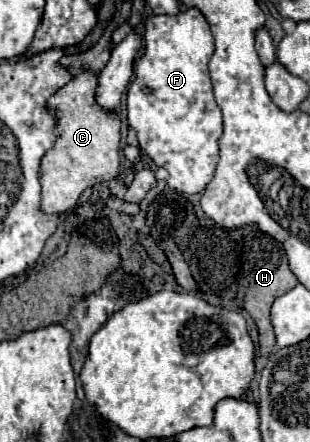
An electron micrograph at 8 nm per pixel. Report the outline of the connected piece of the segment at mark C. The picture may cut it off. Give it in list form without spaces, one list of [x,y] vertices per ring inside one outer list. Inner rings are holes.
[[[84,70],[64,88],[52,94],[46,102],[48,112],[56,120],[54,146],[42,156],[40,184],[42,200],[40,210],[44,214],[62,214],[72,210],[80,194],[94,184],[112,180],[120,166],[120,118],[116,112],[102,110],[94,100],[98,86],[96,74]]]

